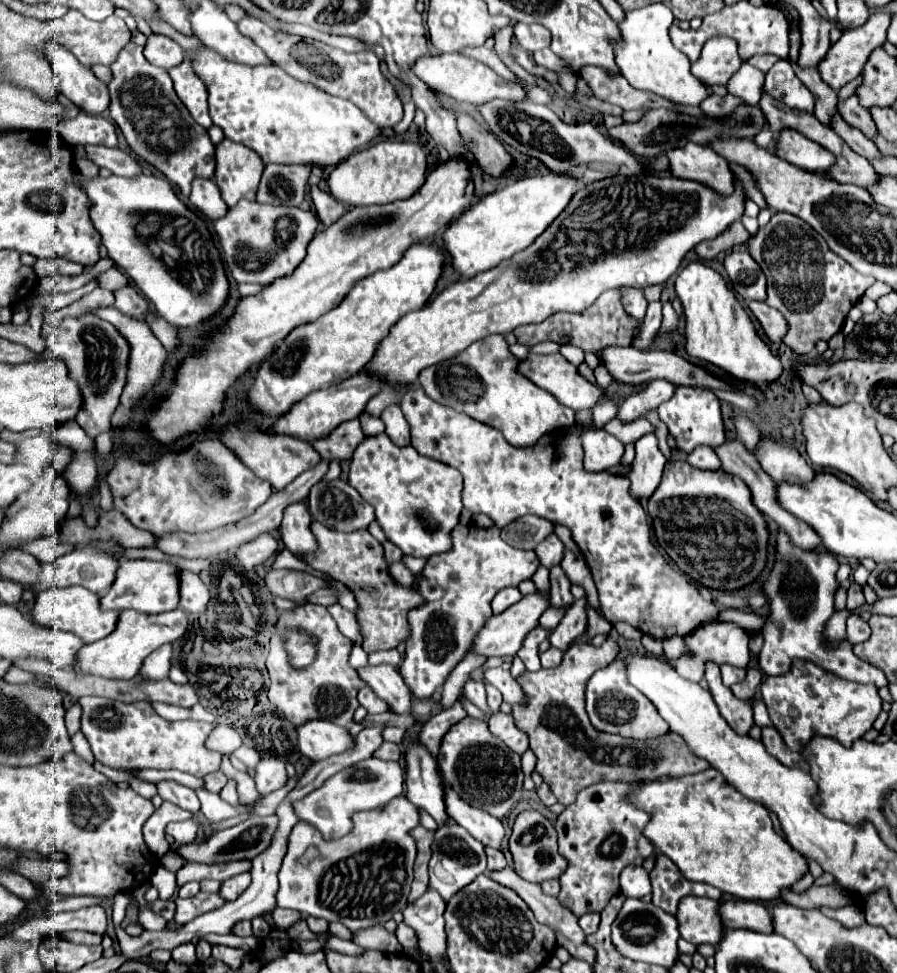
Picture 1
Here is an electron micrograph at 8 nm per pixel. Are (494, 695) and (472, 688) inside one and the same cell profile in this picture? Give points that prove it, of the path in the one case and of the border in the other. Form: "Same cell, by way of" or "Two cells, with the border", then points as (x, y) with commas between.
Two cells, with the border (485, 682), (485, 690), (487, 693), (488, 705), (492, 708), (492, 711), (495, 714)

